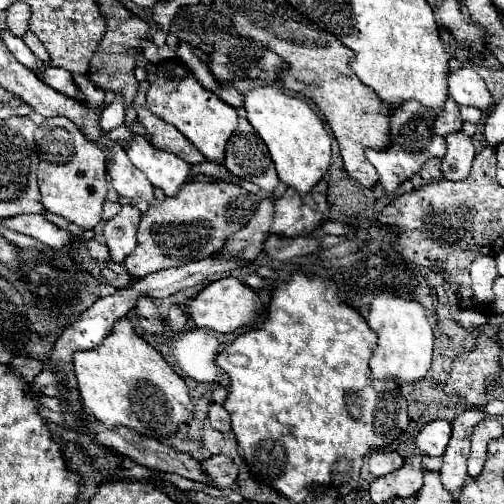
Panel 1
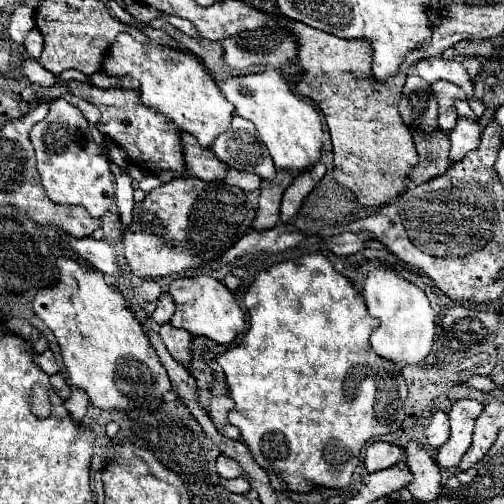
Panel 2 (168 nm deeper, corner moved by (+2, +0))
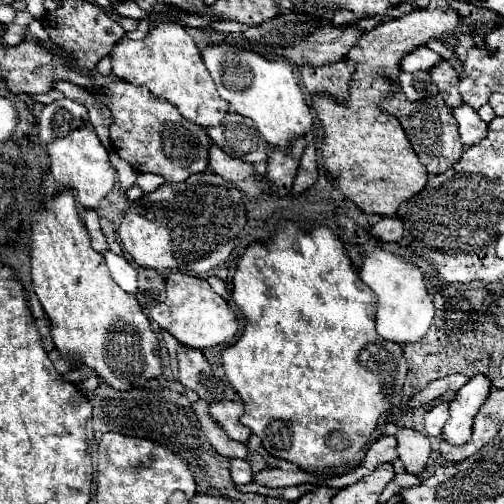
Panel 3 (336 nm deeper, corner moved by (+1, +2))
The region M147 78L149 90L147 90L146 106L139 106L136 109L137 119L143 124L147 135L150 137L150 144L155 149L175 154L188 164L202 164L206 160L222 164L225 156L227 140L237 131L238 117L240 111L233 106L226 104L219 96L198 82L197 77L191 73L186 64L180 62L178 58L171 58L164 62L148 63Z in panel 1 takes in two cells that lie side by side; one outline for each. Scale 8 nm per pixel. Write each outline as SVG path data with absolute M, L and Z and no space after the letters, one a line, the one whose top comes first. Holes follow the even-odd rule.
M171 58L171 60L165 60L164 62L148 63L147 66L147 78L149 81L149 90L147 90L147 104L150 112L153 112L158 118L162 118L165 122L172 124L186 136L188 140L205 156L205 159L209 162L216 162L222 164L225 156L225 149L227 140L230 136L237 131L238 117L240 111L233 106L226 104L219 96L206 88L198 82L197 77L191 73L190 68L186 64L180 62L178 58Z
M139 106L136 111L137 119L143 124L155 149L175 154L192 165L206 161L205 156L175 126L155 116L147 106Z

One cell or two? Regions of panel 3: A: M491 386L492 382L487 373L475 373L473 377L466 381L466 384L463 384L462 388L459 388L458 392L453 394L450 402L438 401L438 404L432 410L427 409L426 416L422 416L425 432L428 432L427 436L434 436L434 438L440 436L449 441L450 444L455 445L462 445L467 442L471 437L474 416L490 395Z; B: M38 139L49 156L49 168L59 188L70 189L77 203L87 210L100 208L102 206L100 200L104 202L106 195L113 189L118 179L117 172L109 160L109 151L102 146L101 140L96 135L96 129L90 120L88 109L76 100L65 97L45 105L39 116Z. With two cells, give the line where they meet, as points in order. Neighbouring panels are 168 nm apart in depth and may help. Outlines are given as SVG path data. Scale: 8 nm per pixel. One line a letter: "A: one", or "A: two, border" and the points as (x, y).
A: two, border (449, 402), (448, 417), (442, 428), (441, 436)
B: one

